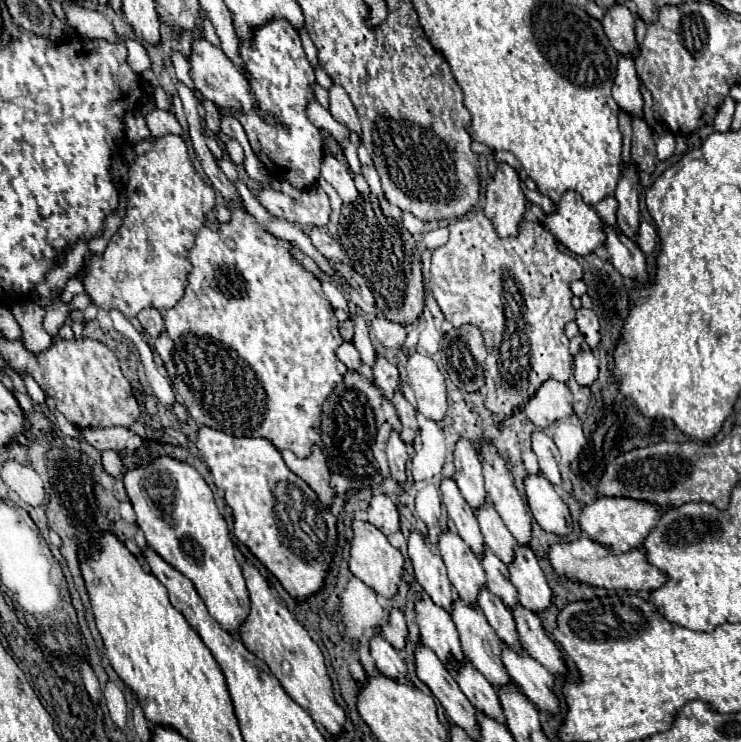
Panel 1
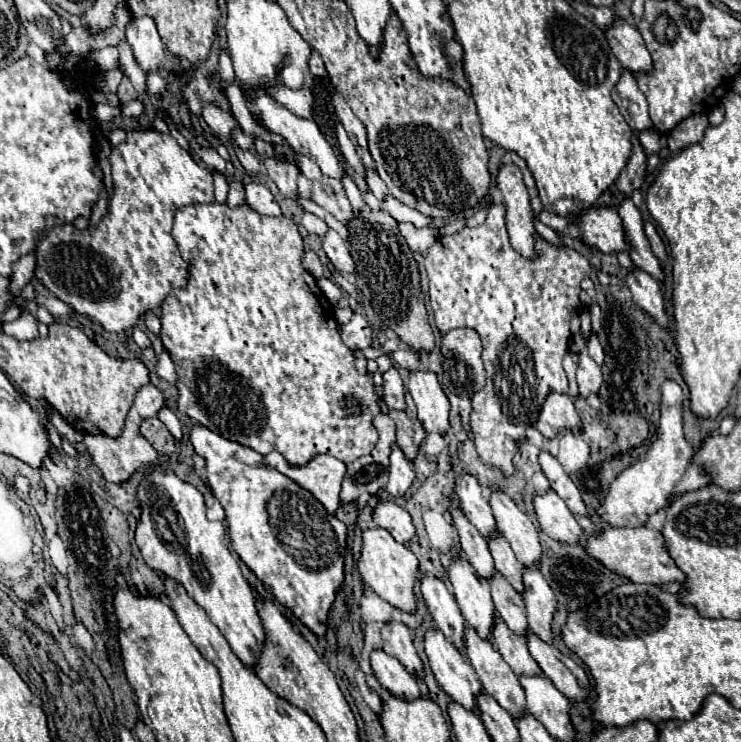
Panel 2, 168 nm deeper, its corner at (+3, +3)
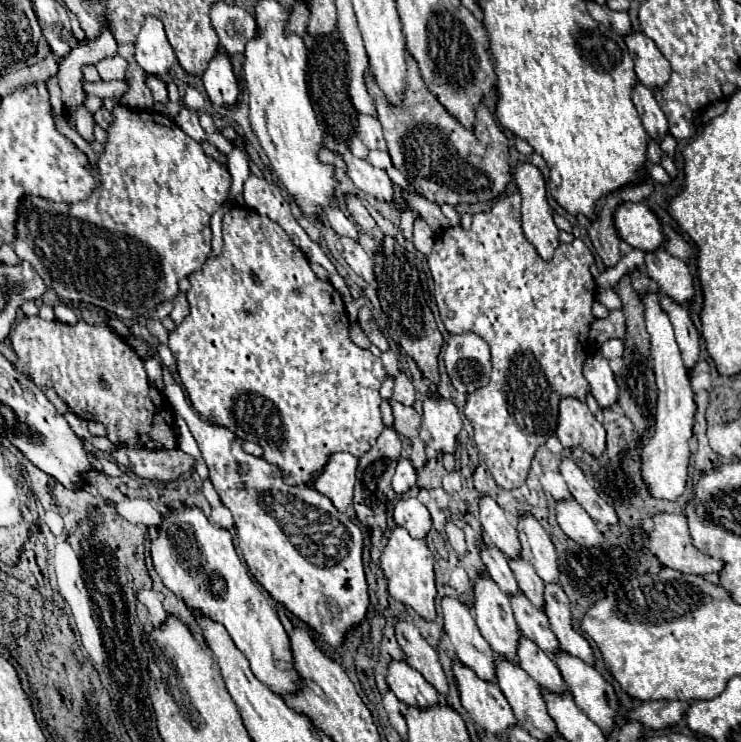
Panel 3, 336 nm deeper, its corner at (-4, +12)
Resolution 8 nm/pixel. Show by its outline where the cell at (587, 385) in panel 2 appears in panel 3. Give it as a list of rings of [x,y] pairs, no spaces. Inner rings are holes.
[[[596,352],[584,364],[584,378],[590,382],[592,396],[598,400],[600,408],[610,408],[618,400],[618,384],[614,372],[608,366],[608,360]]]

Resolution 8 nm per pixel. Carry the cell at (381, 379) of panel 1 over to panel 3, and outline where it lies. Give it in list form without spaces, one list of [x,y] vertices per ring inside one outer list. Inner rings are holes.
[[[404,374],[396,376],[396,380],[394,380],[394,396],[392,398],[398,400],[400,404],[406,404],[406,406],[414,404],[414,386]]]

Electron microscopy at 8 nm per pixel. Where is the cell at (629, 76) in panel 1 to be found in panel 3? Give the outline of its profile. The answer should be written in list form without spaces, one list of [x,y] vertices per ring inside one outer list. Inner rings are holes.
[[[638,84],[634,88],[634,94],[632,94],[632,100],[636,104],[636,110],[642,118],[642,124],[648,132],[648,136],[656,142],[662,142],[664,136],[668,134],[668,120],[664,116],[664,112],[660,110],[658,102],[654,100],[654,94],[652,90],[648,90],[646,86]]]

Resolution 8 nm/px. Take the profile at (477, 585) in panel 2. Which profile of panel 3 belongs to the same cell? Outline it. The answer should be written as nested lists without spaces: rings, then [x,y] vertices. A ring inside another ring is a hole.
[[[480,576],[474,584],[474,600],[476,624],[482,636],[500,658],[516,662],[516,648],[522,632],[514,620],[510,598],[494,584],[494,580]]]

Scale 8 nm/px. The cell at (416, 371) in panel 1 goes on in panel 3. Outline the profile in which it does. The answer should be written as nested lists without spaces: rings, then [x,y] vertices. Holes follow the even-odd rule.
[[[430,396],[424,400],[424,414],[422,414],[422,430],[420,438],[432,452],[444,452],[454,454],[458,448],[456,436],[462,430],[462,418],[458,414],[458,408],[442,398],[442,396]]]

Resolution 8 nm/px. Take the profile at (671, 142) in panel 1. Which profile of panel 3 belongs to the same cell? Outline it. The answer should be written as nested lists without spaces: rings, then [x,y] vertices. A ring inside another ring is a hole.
[[[653,164],[648,170],[649,176],[655,183],[666,184],[671,181],[671,177],[660,164]]]

